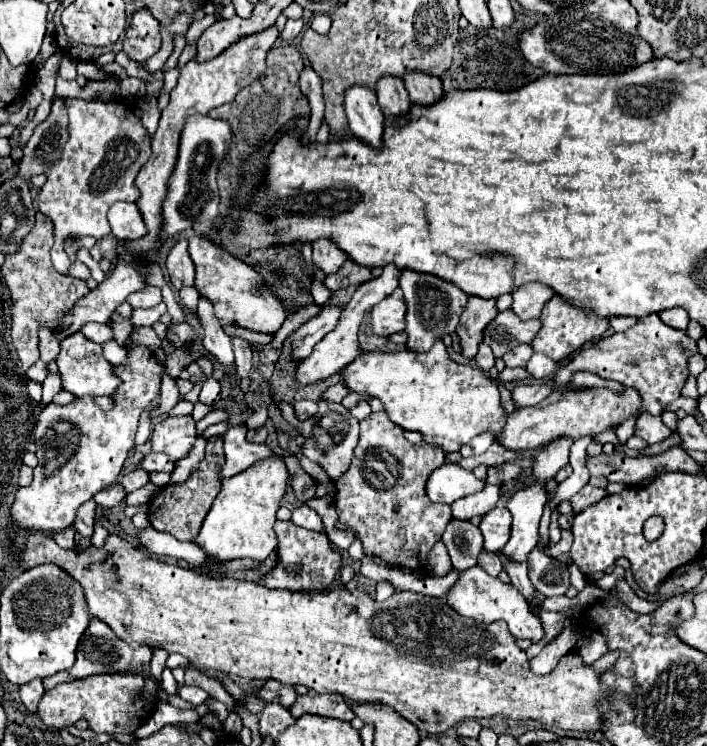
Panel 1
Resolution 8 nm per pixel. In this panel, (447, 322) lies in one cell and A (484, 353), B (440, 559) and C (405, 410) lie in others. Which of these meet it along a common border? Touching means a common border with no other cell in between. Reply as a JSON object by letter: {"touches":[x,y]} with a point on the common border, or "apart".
{"A":"apart","B":"apart","C":{"touches":[423,351]}}

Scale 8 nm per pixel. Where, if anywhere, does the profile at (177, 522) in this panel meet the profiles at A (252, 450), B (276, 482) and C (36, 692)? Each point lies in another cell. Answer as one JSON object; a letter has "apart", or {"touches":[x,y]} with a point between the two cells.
{"A":{"touches":[224,457]},"B":{"touches":[219,489]},"C":"apart"}

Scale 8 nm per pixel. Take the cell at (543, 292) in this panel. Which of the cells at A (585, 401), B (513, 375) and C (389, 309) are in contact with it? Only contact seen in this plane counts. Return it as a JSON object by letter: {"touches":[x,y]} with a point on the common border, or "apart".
{"A":"apart","B":"apart","C":"apart"}

